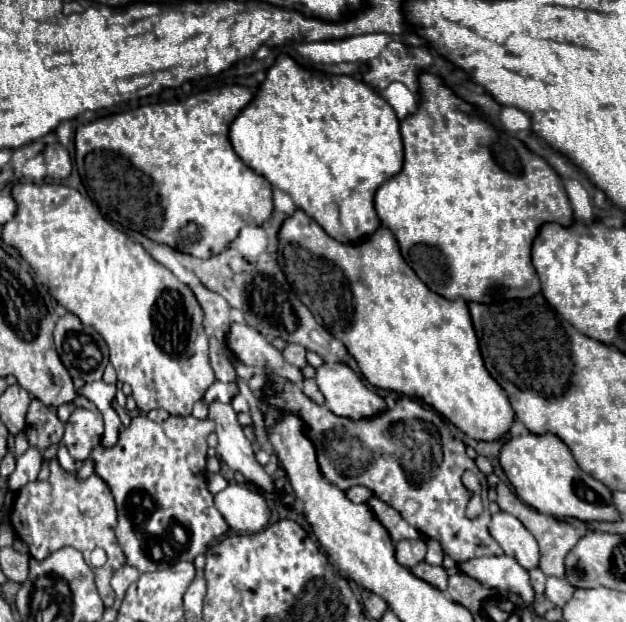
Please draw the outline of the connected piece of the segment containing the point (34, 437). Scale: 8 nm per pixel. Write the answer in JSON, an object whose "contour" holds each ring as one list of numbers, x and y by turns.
{"contour":[[34,399,30,403,30,409,28,409,28,415,26,415,24,433,26,433,26,439,32,447,44,451,52,443,58,445,62,441,64,423,58,419,54,407,48,407,42,401]]}

